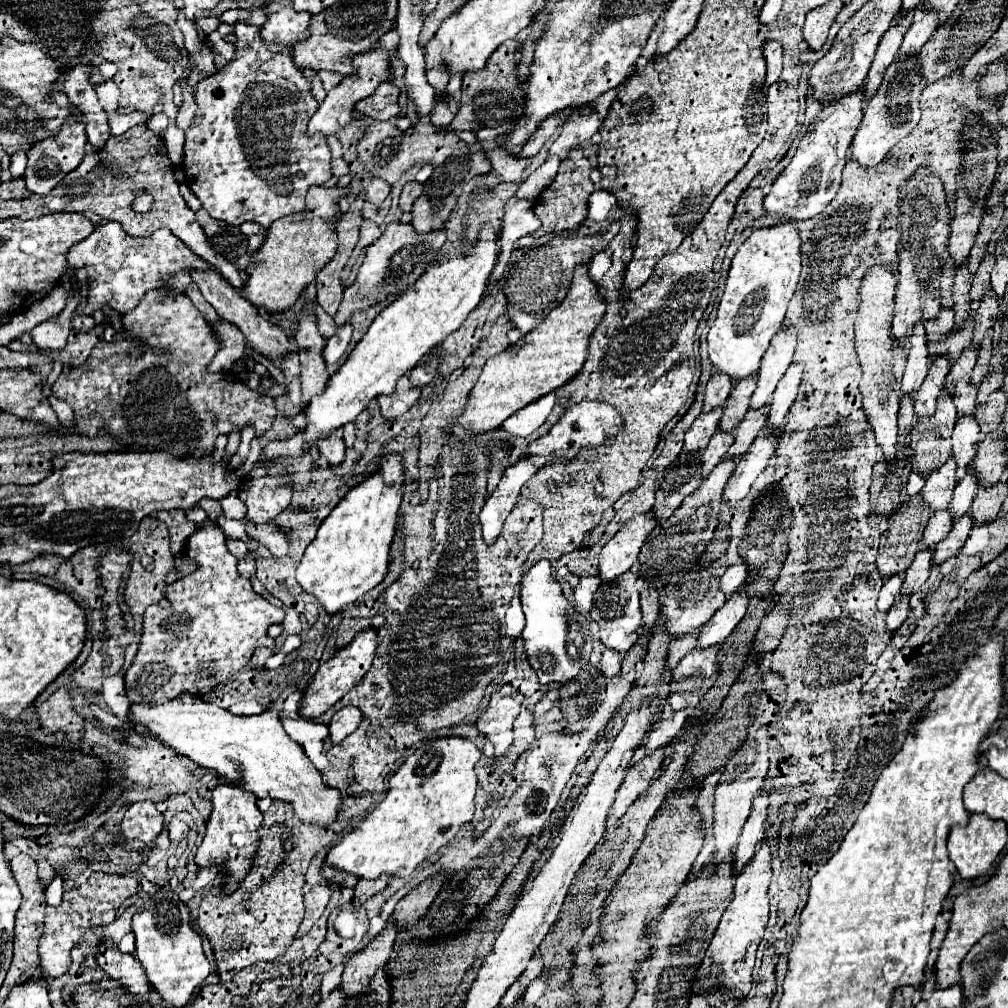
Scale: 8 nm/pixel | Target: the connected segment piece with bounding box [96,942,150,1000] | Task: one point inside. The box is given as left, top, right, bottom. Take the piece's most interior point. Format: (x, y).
(124, 968)

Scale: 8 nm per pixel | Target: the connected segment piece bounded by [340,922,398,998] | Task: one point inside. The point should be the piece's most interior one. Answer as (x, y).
(359, 970)

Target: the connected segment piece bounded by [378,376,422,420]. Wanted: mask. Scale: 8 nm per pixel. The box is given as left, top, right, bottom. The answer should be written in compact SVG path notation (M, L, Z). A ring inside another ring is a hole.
M406 376L400 378L400 382L396 384L396 390L392 394L378 398L378 404L382 408L382 416L386 420L392 420L392 418L406 414L414 406L414 402L420 398L420 392L422 390L412 386Z

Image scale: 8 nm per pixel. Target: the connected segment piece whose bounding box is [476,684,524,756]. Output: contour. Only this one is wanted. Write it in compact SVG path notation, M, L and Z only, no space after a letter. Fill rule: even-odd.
M504 684L490 696L488 708L478 716L476 728L494 744L494 756L502 756L512 744L512 722L520 712L522 700L524 696L516 688Z

